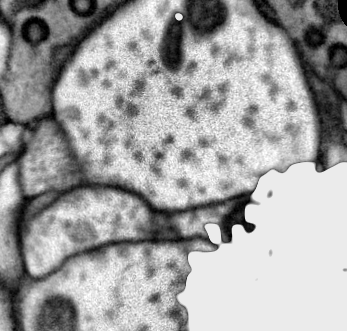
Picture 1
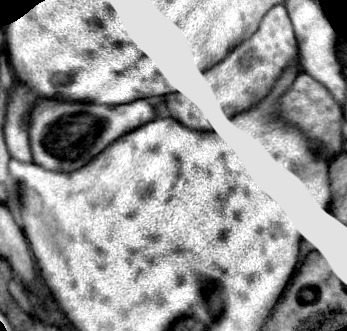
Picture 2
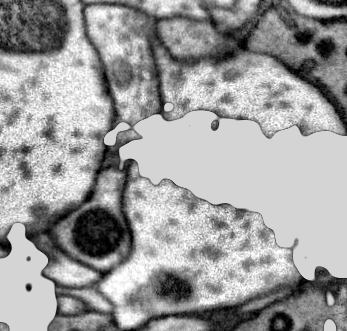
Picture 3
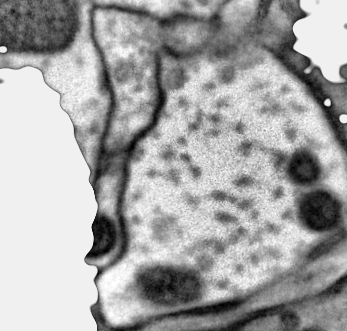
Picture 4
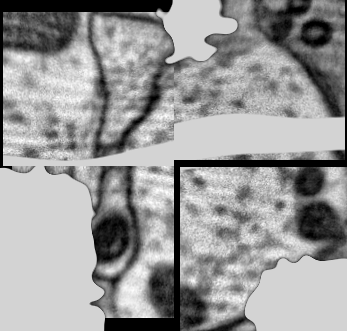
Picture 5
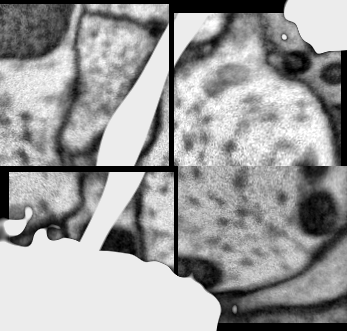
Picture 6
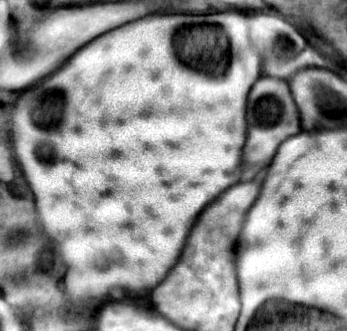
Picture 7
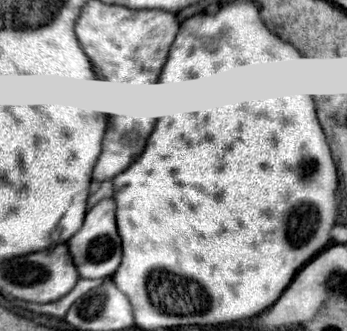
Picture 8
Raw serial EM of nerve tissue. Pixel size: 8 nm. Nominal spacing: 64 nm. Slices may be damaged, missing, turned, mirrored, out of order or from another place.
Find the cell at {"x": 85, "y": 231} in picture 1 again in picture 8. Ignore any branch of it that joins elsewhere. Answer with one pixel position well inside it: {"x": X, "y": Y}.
{"x": 129, "y": 47}

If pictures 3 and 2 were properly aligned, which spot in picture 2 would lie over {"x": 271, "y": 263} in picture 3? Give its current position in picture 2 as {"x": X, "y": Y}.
{"x": 120, "y": 316}

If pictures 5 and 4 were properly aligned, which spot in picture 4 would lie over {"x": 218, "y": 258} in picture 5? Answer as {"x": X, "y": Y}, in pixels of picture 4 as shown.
{"x": 219, "y": 239}

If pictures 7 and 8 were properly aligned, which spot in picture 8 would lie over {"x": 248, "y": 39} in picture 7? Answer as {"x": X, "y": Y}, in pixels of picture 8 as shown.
{"x": 129, "y": 303}

